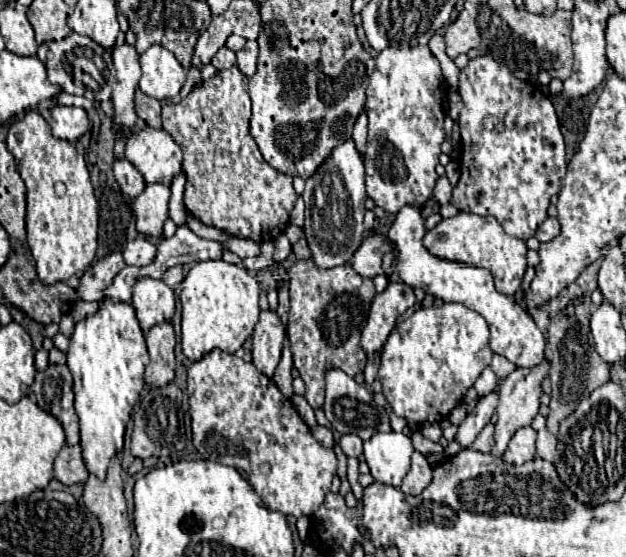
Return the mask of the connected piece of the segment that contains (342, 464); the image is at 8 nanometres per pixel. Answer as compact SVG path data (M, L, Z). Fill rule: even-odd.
M333 427L331 428L333 435L335 437L335 445L333 450L337 456L338 460L338 467L337 467L337 475L340 477L341 480L347 478L347 456L341 451L341 447L339 447L339 439L341 438L341 434L337 433Z

